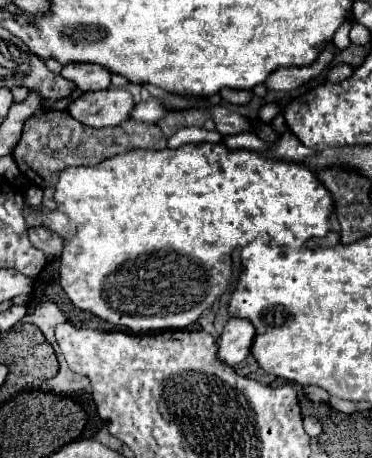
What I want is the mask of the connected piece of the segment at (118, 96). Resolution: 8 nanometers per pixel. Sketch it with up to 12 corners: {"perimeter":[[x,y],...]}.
{"perimeter":[[107,88],[85,92],[67,112],[89,128],[129,120],[133,96]]}

